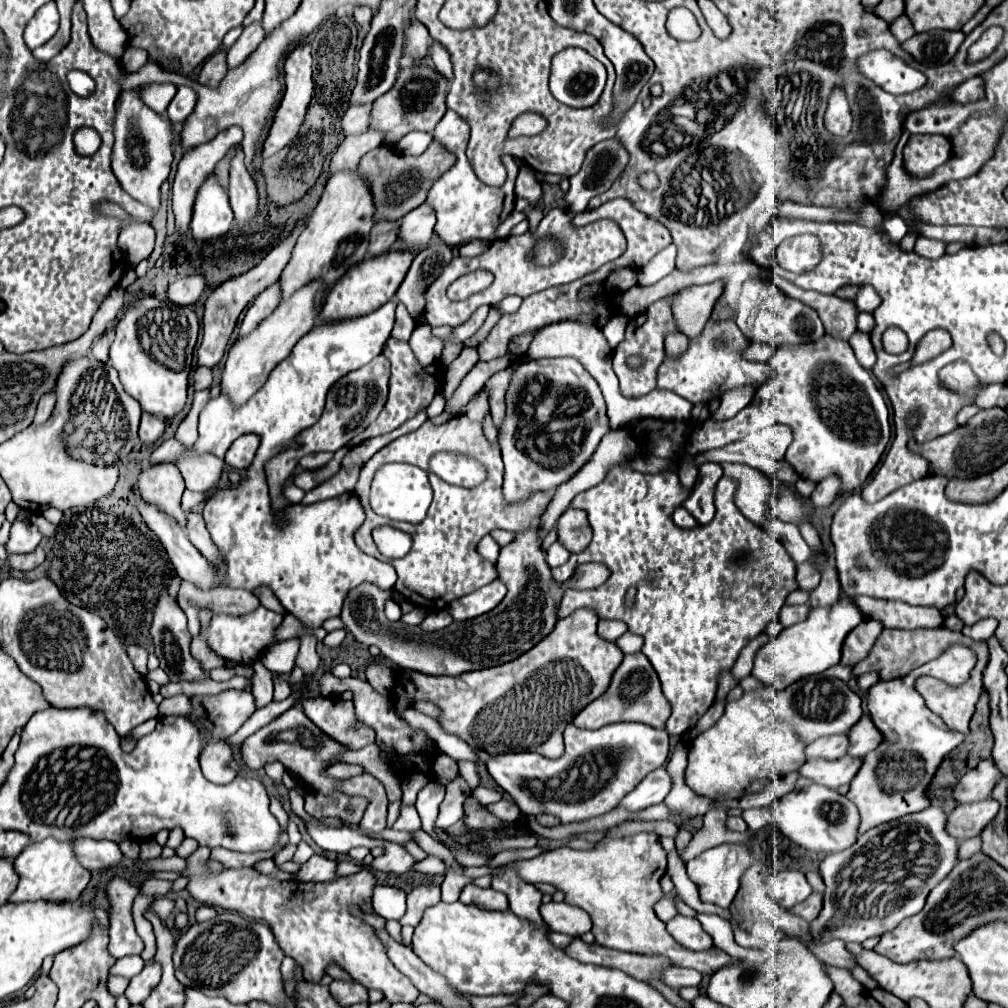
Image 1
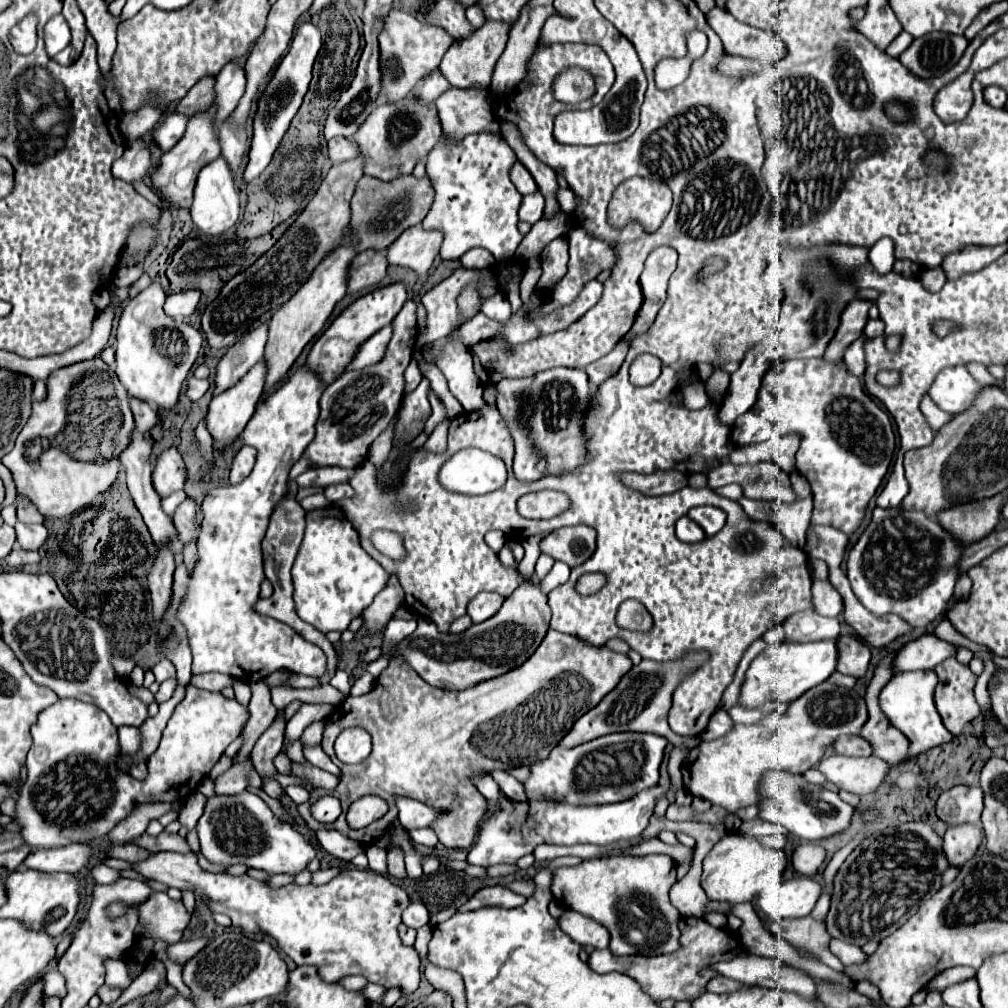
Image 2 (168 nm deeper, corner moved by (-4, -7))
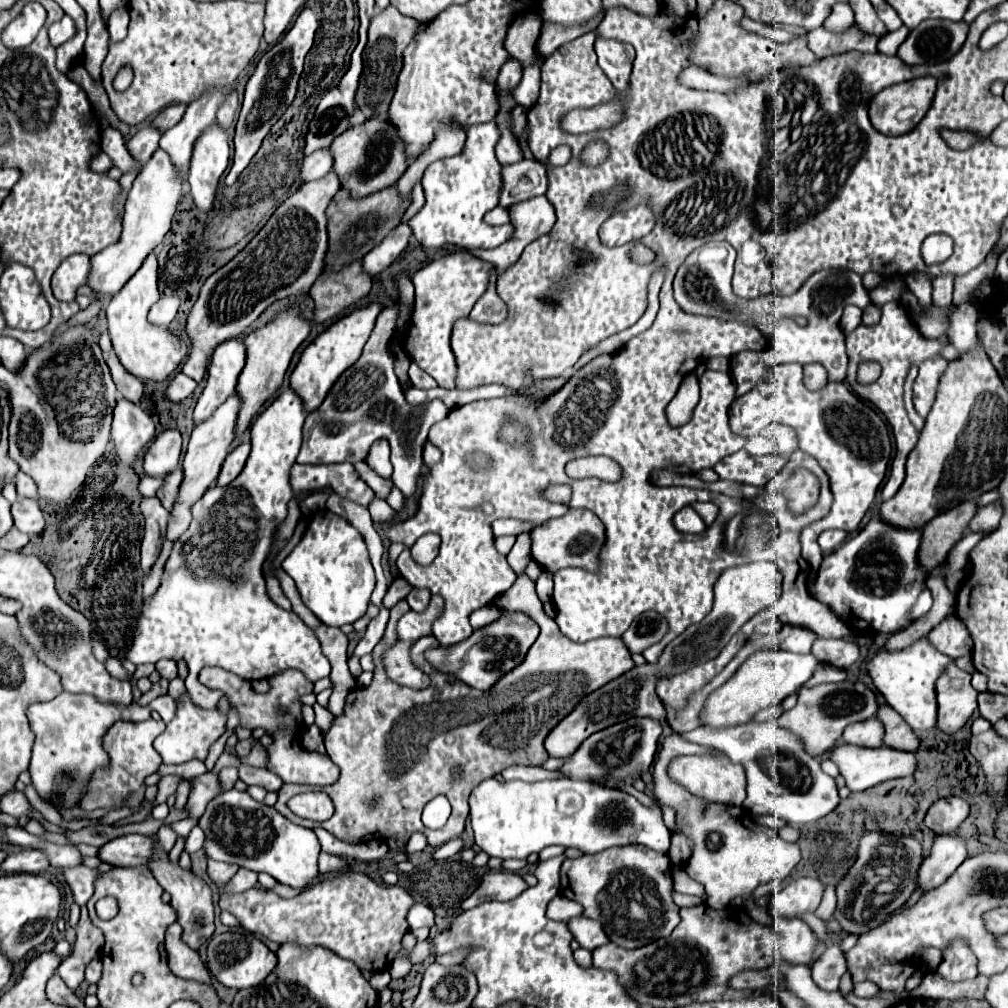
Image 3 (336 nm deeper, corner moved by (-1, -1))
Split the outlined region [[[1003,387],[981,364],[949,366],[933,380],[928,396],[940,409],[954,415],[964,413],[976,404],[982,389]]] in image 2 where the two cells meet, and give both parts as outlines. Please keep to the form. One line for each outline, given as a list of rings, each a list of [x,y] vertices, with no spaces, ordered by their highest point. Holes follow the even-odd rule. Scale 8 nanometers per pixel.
[[[969,363],[966,365],[969,373],[980,383],[984,388],[986,387],[1003,387],[1003,383],[999,382],[996,377],[989,374],[988,368],[981,364]]]
[[[949,366],[933,380],[928,396],[943,411],[958,415],[973,408],[982,389],[967,366]]]

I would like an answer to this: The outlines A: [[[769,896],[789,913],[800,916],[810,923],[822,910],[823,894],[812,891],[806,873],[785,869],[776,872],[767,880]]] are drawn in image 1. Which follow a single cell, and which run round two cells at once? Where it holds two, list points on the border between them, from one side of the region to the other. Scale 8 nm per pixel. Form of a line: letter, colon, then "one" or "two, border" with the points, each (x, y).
A: two, border (812, 891), (806, 898), (788, 909)

